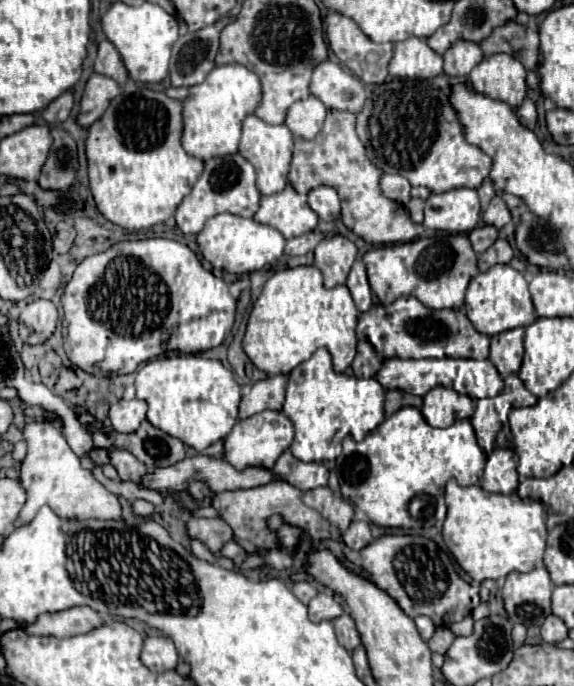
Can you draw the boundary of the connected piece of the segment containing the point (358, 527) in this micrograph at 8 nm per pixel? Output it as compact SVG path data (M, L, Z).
M354 520L354 522L350 524L350 528L344 532L342 540L344 540L346 546L352 548L352 550L360 550L360 548L364 548L366 544L372 542L370 524L368 524L368 522L358 522L358 520Z

